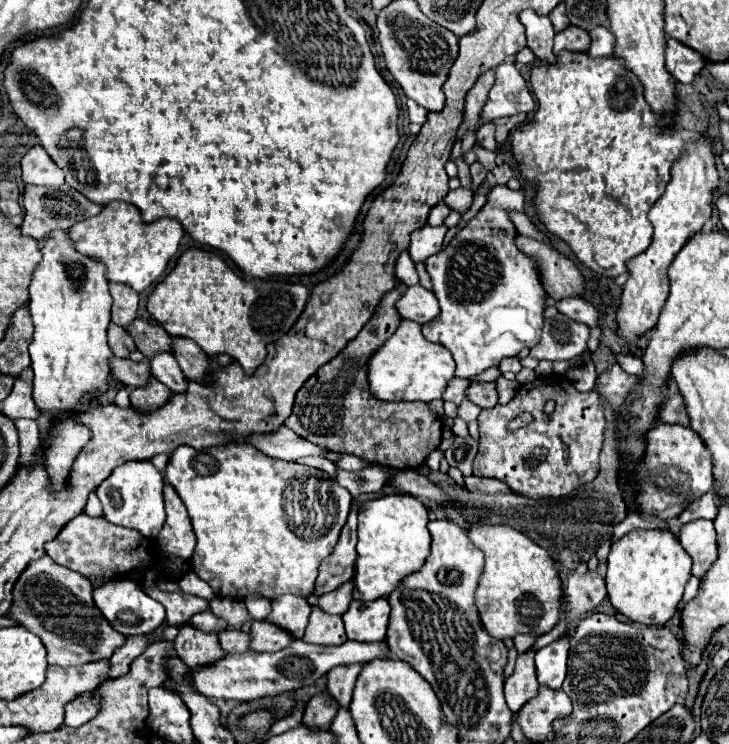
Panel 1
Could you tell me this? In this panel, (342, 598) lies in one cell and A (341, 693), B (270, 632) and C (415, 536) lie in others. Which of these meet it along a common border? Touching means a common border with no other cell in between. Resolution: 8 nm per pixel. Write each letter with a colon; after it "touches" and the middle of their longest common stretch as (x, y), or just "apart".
A: apart
B: apart
C: touches (352, 589)

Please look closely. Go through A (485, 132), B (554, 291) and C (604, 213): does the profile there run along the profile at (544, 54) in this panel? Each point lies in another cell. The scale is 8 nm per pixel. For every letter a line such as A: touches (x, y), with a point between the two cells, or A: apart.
A: apart
B: apart
C: touches (546, 62)

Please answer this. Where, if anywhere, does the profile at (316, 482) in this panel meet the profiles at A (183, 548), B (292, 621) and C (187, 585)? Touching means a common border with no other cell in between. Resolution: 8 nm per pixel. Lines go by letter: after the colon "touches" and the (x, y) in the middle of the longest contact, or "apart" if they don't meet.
A: touches (188, 515)
B: touches (289, 593)
C: touches (202, 580)

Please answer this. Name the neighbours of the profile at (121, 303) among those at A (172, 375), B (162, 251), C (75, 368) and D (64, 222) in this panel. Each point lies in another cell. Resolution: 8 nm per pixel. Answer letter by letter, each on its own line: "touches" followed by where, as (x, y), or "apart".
A: apart
B: touches (125, 285)
C: touches (111, 302)
D: apart

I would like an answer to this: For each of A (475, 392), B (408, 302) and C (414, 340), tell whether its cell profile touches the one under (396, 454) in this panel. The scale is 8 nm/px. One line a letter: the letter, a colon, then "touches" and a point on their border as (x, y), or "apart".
A: apart
B: touches (397, 309)
C: touches (367, 377)

